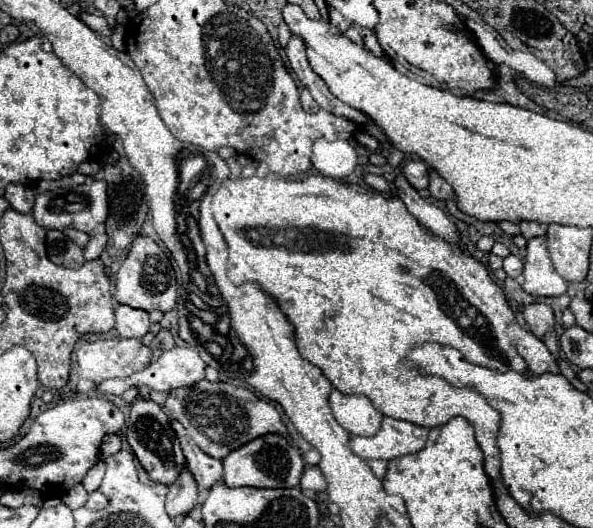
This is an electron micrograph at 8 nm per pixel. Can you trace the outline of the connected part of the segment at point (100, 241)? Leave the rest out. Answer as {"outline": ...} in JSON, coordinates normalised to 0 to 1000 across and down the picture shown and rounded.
{"outline":[[[160,441],[153,445],[150,460],[143,464],[143,491],[153,494],[153,491],[164,491],[170,483],[170,475],[177,472],[180,464],[180,441]]]}

